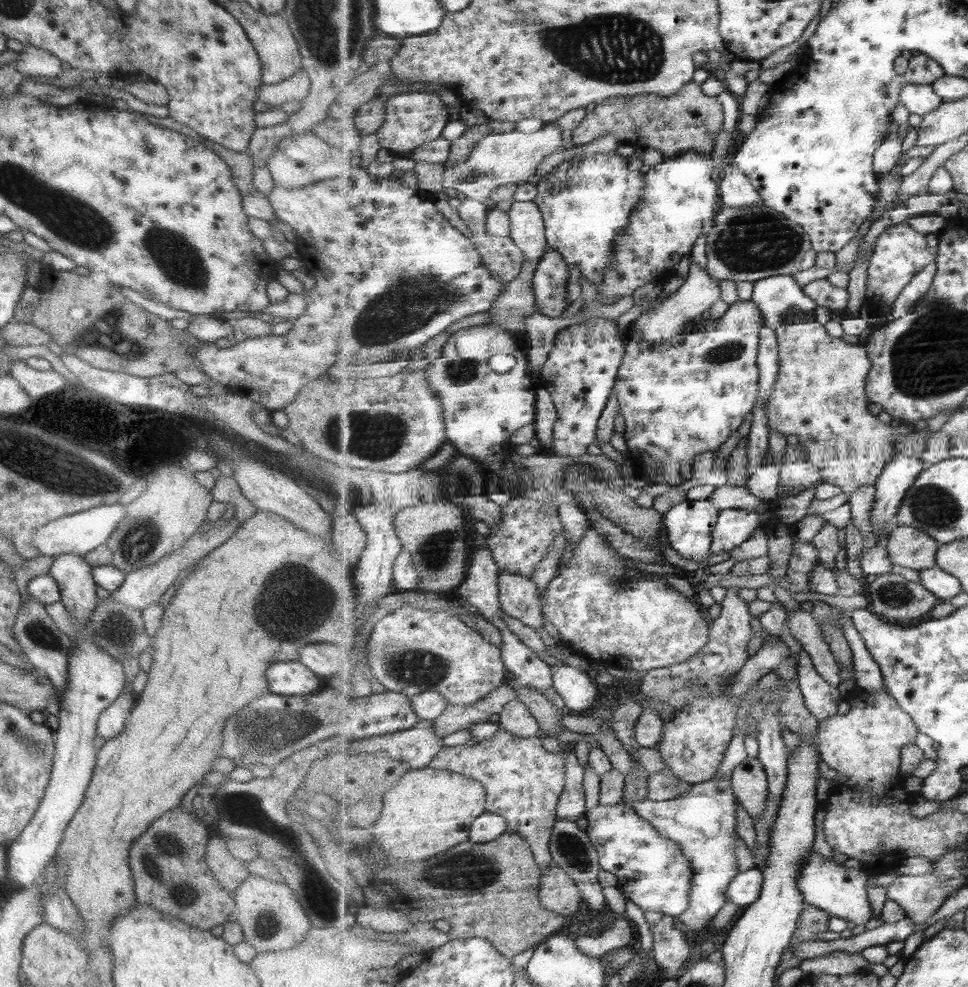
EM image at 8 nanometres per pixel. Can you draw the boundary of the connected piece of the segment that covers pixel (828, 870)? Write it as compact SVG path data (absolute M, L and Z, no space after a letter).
M813 848L798 870L797 884L803 893L805 908L816 906L832 916L864 925L874 918L870 898L868 897L867 874L859 867L845 867L834 863Z

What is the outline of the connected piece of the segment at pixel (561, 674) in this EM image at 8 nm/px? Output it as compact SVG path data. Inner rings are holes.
M559 663L553 666L554 669L554 689L561 694L565 700L567 708L583 712L597 702L599 690L597 684L587 676L585 671L581 671L566 663Z

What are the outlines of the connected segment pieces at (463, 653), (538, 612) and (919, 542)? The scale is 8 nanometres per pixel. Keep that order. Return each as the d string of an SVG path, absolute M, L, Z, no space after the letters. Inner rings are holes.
M403 606L381 618L368 634L367 657L371 672L380 689L405 694L412 698L423 692L441 692L451 705L471 706L487 698L506 682L502 649L491 644L479 630L471 628L446 610L427 610Z
M500 570L500 608L512 617L522 620L527 626L539 630L543 626L544 612L537 593L537 584L527 576Z
M895 525L885 543L892 563L921 572L937 567L937 555L942 544L918 528Z

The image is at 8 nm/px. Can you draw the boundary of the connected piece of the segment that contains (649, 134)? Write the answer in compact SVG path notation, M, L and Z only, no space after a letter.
M691 81L673 96L662 97L658 94L643 93L605 99L602 103L598 103L595 109L583 119L583 122L573 130L573 142L575 146L584 145L602 136L614 136L621 143L636 145L639 150L654 148L660 151L665 159L676 159L691 150L710 155L714 151L714 136L722 126L723 108L719 100L716 97L707 96L702 85Z

